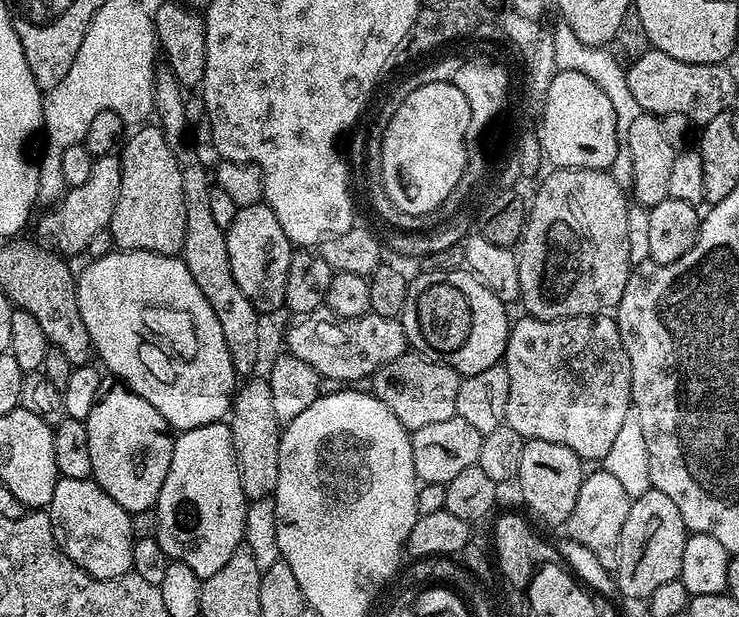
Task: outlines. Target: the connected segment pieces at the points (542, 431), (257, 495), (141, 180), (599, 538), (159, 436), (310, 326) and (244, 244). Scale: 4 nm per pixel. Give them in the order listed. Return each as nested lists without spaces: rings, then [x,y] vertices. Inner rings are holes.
[[[527,314],[521,317],[511,321],[502,361],[506,374],[510,374],[510,398],[506,398],[504,423],[518,430],[525,440],[558,442],[558,446],[570,446],[585,462],[604,461],[632,407],[630,358],[626,346],[622,346],[615,319],[608,314],[561,320],[539,320]]]
[[[250,378],[233,395],[233,404],[228,422],[234,442],[236,460],[239,462],[240,481],[243,494],[251,502],[271,497],[278,480],[278,446],[280,445],[281,425],[275,417],[267,379]],[[254,379],[254,380],[252,380]]]
[[[159,126],[148,127],[137,127],[133,131],[136,133],[123,141],[119,153],[122,190],[118,190],[118,206],[114,206],[110,229],[117,249],[146,250],[163,256],[174,256],[183,253],[186,238],[182,170],[166,142],[164,129]]]
[[[603,470],[589,471],[578,490],[578,502],[574,502],[574,510],[570,510],[570,518],[562,526],[563,531],[568,531],[569,538],[581,544],[608,574],[615,573],[618,566],[618,542],[632,502],[633,497],[626,494],[626,489],[617,482],[614,474]]]
[[[123,386],[115,387],[99,397],[86,421],[91,479],[102,486],[118,506],[137,514],[156,507],[162,482],[166,482],[166,470],[170,470],[174,432],[146,398]]]
[[[319,310],[296,320],[297,324],[288,332],[287,351],[296,358],[302,358],[320,377],[338,379],[345,382],[351,380],[367,381],[386,362],[394,362],[410,345],[404,325],[394,316],[380,316],[377,312],[369,312],[362,318],[338,320],[327,311]]]
[[[251,204],[237,208],[234,222],[226,229],[226,247],[230,254],[230,267],[234,282],[260,314],[276,312],[285,307],[287,274],[290,269],[293,244],[286,238],[286,230],[278,222],[269,204]]]

